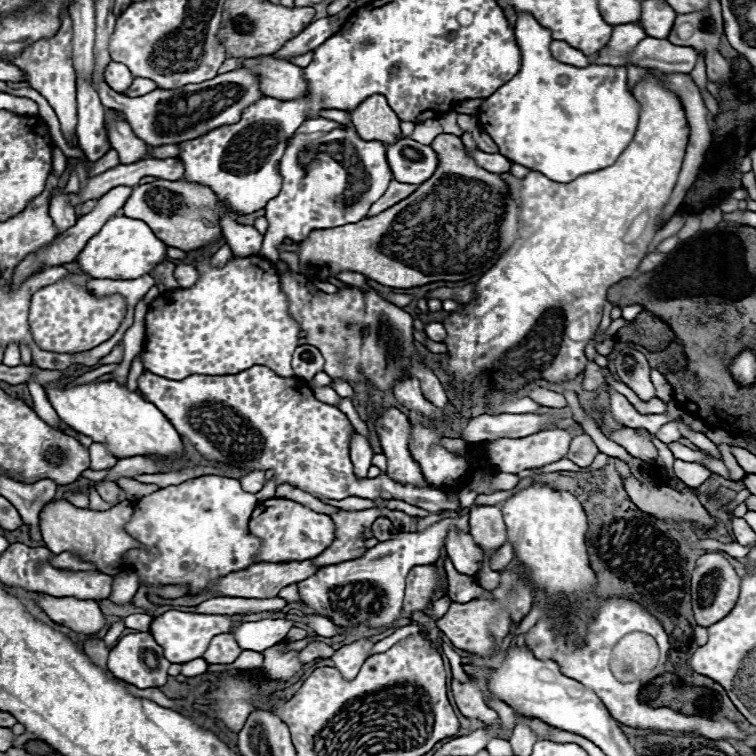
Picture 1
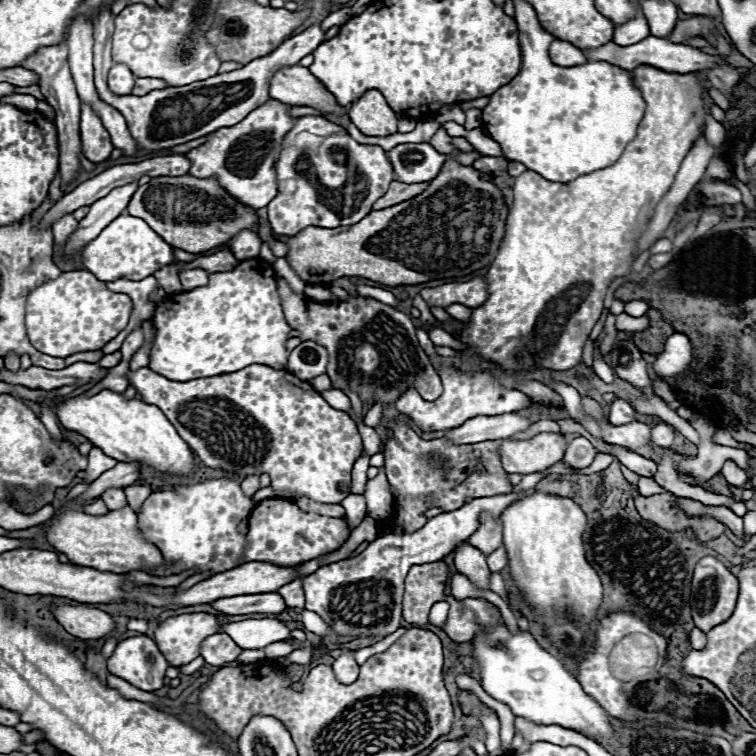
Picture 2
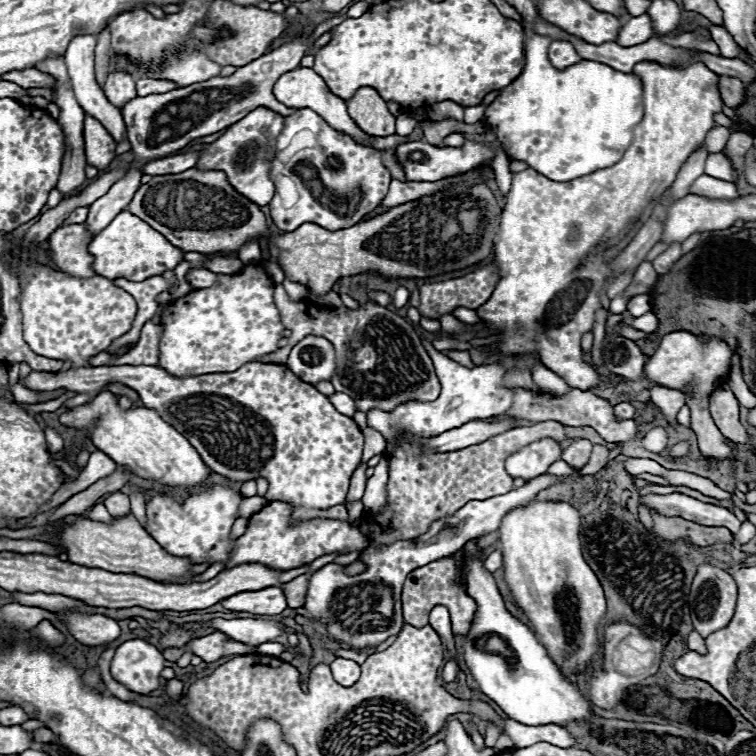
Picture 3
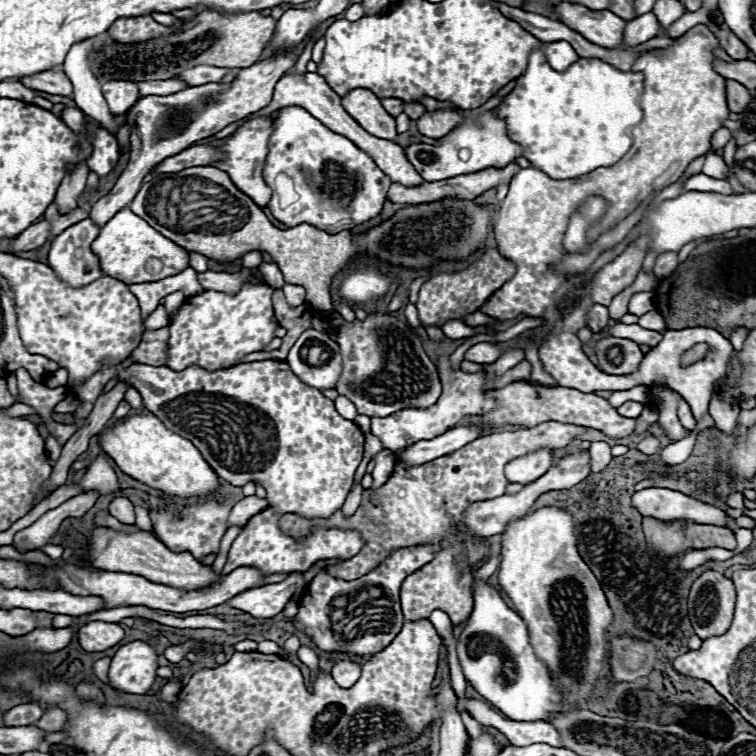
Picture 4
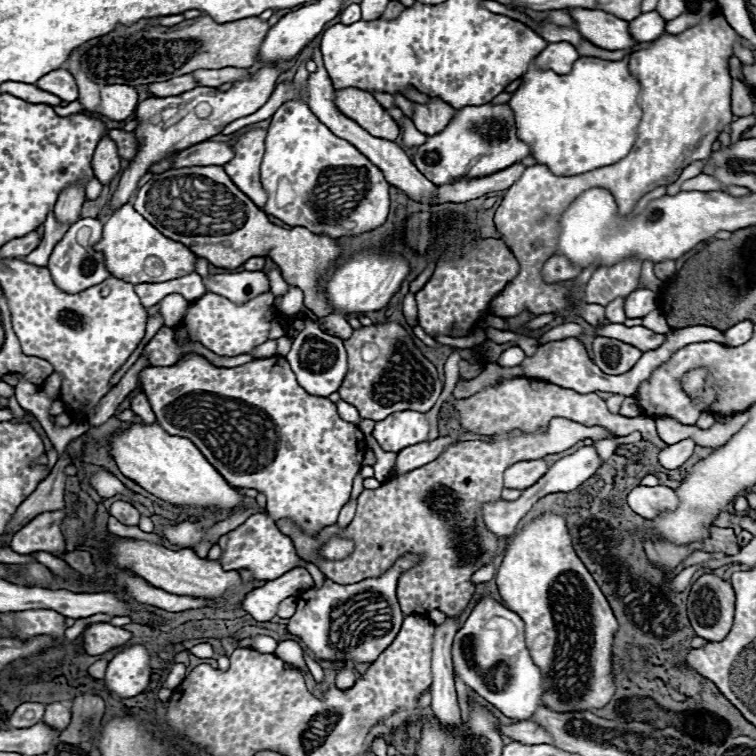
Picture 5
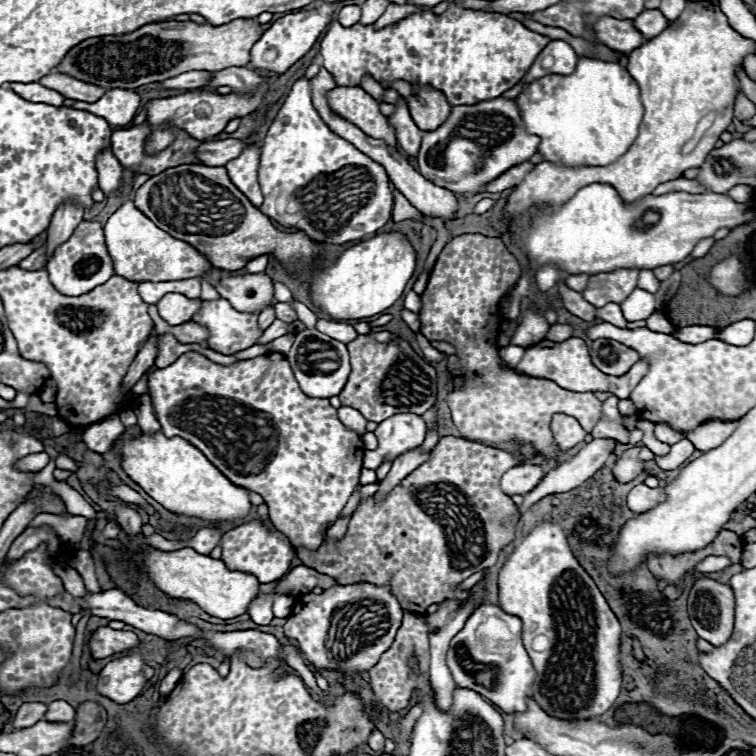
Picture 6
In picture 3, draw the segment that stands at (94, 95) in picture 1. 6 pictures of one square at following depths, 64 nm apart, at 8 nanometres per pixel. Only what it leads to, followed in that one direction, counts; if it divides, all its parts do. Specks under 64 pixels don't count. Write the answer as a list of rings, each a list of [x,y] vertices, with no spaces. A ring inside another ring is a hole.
[[[86,116],[84,120],[84,140],[88,164],[98,170],[106,170],[108,164],[116,158],[116,142],[112,136],[108,136],[108,130],[92,116]]]

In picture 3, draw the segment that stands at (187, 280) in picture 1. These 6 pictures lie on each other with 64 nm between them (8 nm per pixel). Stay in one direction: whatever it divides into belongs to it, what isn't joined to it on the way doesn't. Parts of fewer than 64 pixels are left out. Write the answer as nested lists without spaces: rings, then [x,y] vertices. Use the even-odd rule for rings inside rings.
[[[202,268],[202,270],[190,270],[188,282],[194,288],[210,288],[210,286],[214,286],[218,282],[218,276],[220,274],[214,274],[214,272],[206,270],[206,268]]]

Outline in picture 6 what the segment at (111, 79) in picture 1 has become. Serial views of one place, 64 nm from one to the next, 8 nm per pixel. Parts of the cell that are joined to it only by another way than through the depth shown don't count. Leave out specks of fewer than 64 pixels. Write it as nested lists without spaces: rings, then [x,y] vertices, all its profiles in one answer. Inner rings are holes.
[[[110,88],[98,102],[75,101],[72,108],[77,110],[86,110],[104,116],[110,126],[114,128],[124,128],[128,126],[138,108],[140,108],[140,96],[134,90],[124,90],[124,88]]]

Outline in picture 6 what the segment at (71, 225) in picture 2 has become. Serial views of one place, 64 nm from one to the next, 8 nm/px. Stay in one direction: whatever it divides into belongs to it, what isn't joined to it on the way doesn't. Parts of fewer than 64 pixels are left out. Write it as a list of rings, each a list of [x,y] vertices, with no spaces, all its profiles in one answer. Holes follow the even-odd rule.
[[[82,222],[74,230],[70,240],[60,244],[58,250],[52,254],[52,258],[46,264],[46,270],[54,288],[64,296],[82,296],[84,292],[90,292],[92,288],[104,284],[110,276],[114,276],[114,268],[104,244],[102,226],[98,222]]]

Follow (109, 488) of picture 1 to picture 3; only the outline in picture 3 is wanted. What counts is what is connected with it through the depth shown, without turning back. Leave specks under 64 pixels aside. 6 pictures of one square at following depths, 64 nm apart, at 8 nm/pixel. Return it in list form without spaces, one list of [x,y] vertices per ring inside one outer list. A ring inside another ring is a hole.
[[[116,492],[116,494],[108,496],[104,504],[108,506],[108,512],[110,512],[114,518],[122,518],[122,516],[128,516],[128,514],[130,514],[130,500],[128,500],[128,496],[122,494],[122,492]]]

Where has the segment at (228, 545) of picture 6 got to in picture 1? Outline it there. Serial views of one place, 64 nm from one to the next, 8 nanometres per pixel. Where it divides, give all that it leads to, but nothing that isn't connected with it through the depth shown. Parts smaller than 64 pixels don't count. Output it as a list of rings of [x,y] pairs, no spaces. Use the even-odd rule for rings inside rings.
[[[270,498],[258,502],[250,518],[252,536],[260,538],[260,552],[256,552],[256,560],[312,560],[320,552],[332,546],[336,538],[336,524],[326,514],[316,514],[302,504],[286,498]]]

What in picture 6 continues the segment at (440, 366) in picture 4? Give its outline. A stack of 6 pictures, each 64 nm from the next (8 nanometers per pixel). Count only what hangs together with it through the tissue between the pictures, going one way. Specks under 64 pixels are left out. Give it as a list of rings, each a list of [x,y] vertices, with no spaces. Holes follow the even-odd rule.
[[[508,344],[508,346],[502,348],[502,360],[504,360],[508,366],[516,366],[516,364],[520,362],[522,354],[524,354],[524,348],[520,348],[520,346]],[[396,414],[380,422],[374,430],[378,436],[378,448],[364,452],[364,468],[378,470],[386,460],[396,460],[396,456],[418,448],[426,436],[426,424],[422,416],[416,414]]]

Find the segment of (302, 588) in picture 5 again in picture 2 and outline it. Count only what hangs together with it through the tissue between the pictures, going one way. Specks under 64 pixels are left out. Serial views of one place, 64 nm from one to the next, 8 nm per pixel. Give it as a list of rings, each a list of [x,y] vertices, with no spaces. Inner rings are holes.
[[[278,592],[220,598],[210,606],[224,614],[280,614],[282,610],[286,610],[284,598]]]

